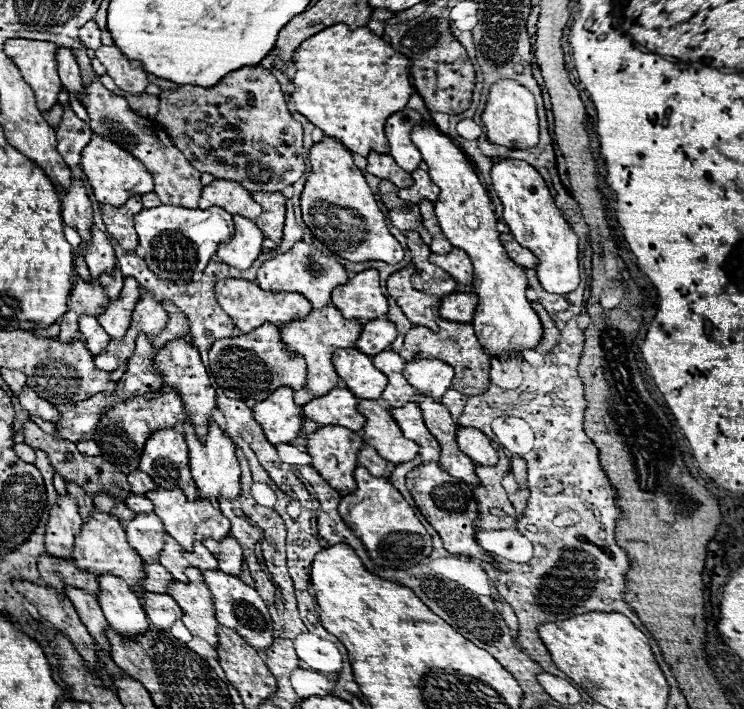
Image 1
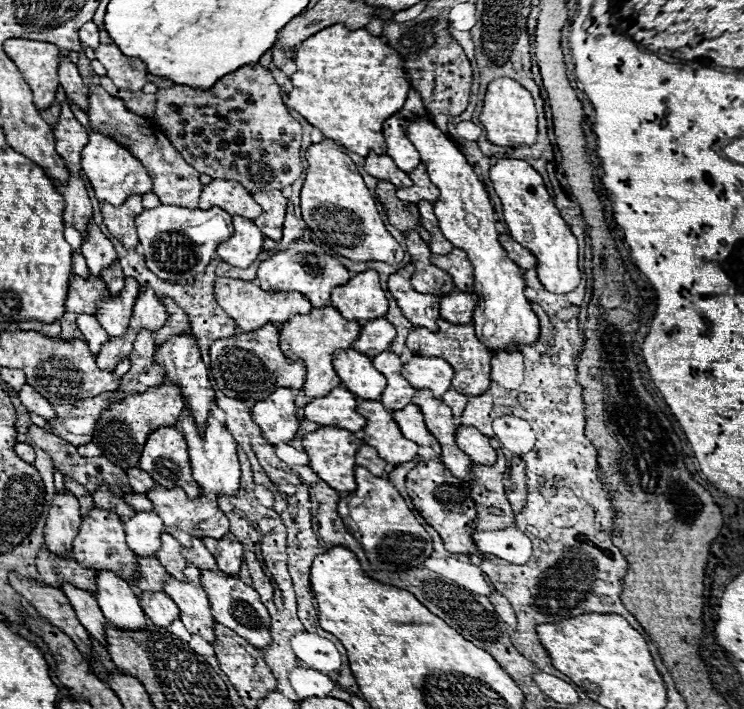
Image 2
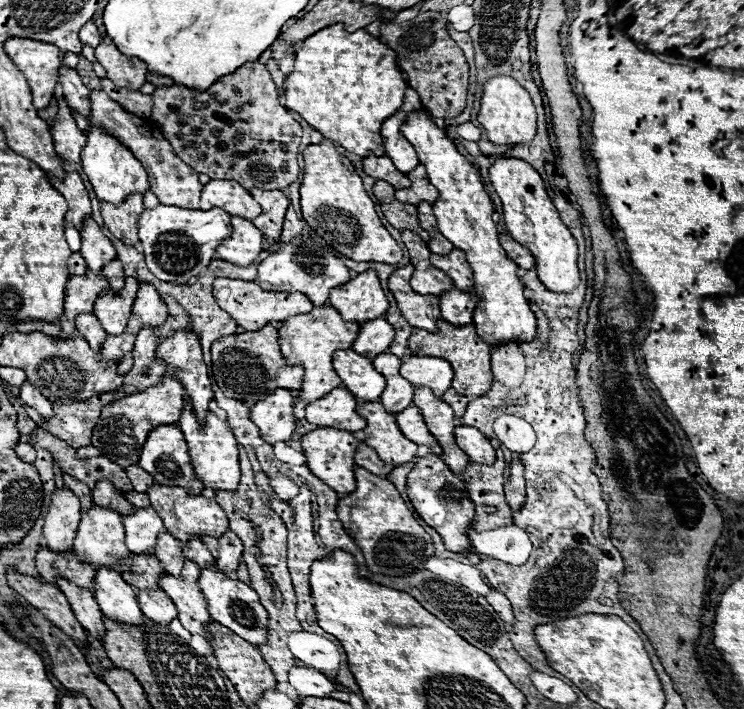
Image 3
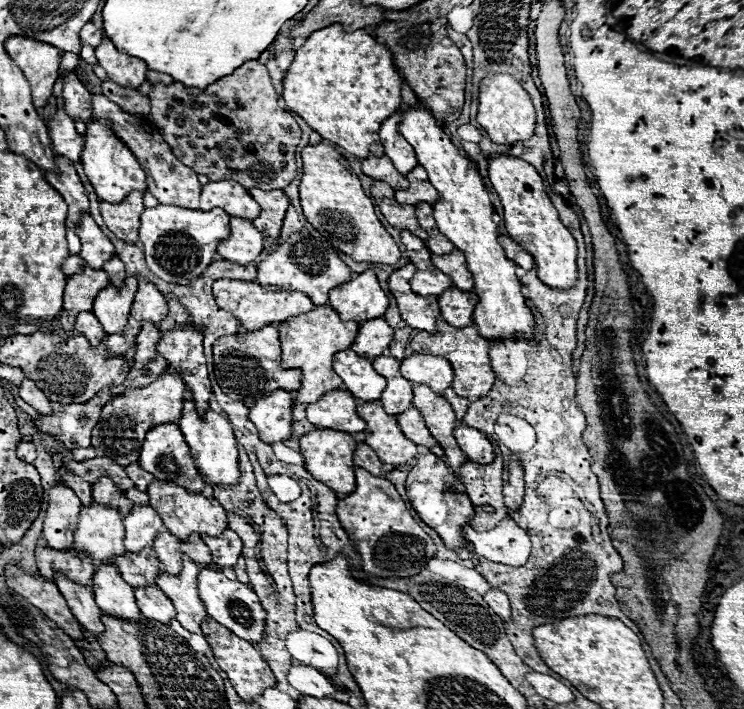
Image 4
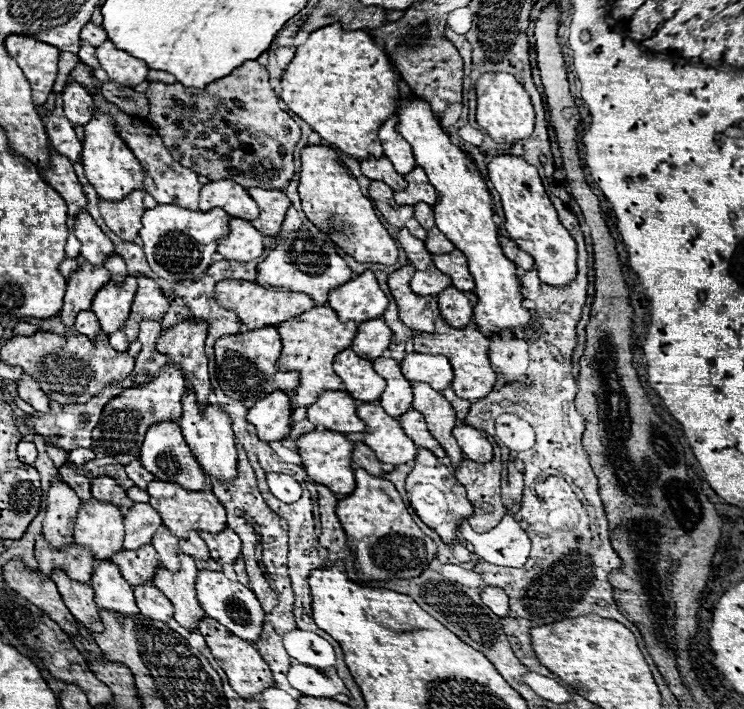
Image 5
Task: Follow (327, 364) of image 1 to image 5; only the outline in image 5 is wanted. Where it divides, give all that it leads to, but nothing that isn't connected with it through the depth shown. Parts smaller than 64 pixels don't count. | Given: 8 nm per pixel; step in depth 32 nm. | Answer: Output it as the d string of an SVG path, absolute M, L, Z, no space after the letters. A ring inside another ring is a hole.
M314 306L312 310L300 314L300 318L288 318L286 322L280 322L278 332L282 336L282 354L276 366L282 372L300 374L300 386L290 392L290 410L310 406L324 390L342 390L342 380L334 374L332 362L338 352L350 348L356 336L356 326L358 324L352 320L340 322L330 306Z

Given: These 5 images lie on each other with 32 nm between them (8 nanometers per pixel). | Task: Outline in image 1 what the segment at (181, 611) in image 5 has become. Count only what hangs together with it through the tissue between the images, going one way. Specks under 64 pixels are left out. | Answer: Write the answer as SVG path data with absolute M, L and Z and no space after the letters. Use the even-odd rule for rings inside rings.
M190 566L186 570L186 576L190 582L184 584L184 582L172 580L168 584L168 594L184 610L182 622L192 632L192 636L198 636L198 638L210 642L212 646L216 646L218 622L212 614L212 600L210 600L208 588L204 586L202 572L198 568Z

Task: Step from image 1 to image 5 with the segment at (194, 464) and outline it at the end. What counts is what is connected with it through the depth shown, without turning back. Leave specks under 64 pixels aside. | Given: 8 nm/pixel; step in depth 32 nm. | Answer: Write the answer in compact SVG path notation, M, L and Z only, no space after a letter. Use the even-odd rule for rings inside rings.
M188 388L182 396L182 420L178 422L184 434L184 440L188 442L190 450L194 452L196 460L200 462L202 470L208 478L220 478L220 480L232 480L236 478L236 442L232 434L232 420L222 408L214 408L208 404L206 408L200 408L196 402L196 394L192 388Z

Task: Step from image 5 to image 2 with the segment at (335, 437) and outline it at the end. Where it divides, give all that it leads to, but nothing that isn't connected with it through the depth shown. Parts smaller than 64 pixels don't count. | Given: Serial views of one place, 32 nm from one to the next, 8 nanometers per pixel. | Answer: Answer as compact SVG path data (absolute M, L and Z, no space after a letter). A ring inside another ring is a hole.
M324 426L324 428L318 428L314 432L308 432L304 438L302 438L302 444L304 444L304 452L308 454L310 458L310 468L328 484L332 486L334 490L338 492L352 492L356 490L356 482L354 482L354 468L356 468L356 462L354 462L354 456L356 456L356 450L360 448L362 440L358 440L352 432L348 430L336 430L332 426Z

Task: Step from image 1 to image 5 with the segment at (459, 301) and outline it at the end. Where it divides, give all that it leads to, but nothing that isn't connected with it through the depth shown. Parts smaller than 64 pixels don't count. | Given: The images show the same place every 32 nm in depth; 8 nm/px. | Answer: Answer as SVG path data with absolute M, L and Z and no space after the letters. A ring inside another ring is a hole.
M442 290L438 294L438 306L442 318L452 328L464 328L472 320L472 310L476 306L476 294L460 294L460 290Z

